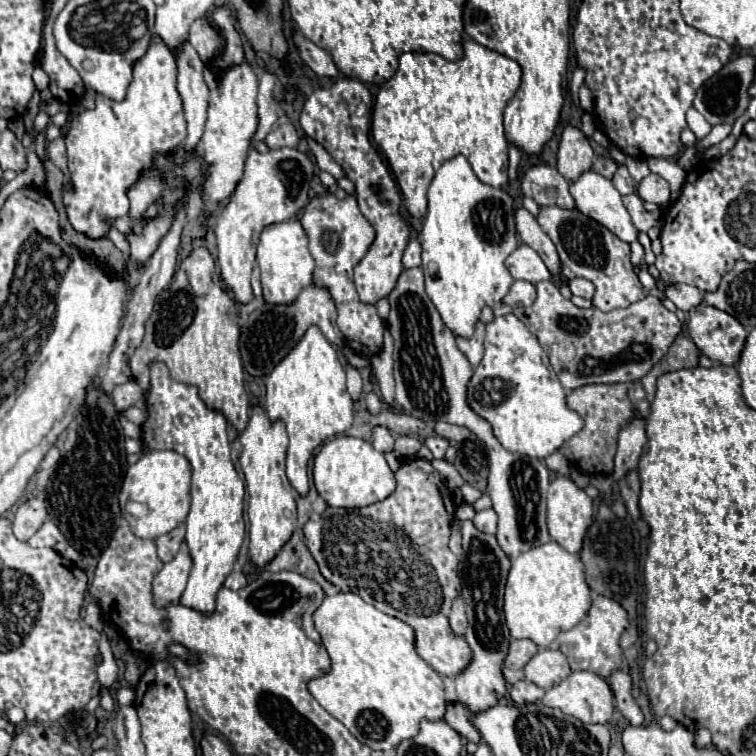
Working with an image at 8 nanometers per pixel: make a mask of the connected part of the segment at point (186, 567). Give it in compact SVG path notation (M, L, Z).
M179 552L171 562L167 562L153 580L153 600L157 608L177 602L185 590L187 576L193 562L187 552Z

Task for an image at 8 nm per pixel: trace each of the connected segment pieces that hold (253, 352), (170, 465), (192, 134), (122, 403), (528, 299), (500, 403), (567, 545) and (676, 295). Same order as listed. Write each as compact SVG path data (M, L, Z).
M307 286L299 294L299 298L289 306L265 304L265 306L253 310L247 320L247 336L241 338L241 342L239 342L239 352L241 352L245 372L249 372L251 376L269 374L293 350L293 346L303 338L307 328L313 324L321 328L321 332L325 334L325 338L331 344L341 346L343 342L339 340L339 332L335 328L335 318L337 318L337 310L333 306L333 300L329 298L329 292L325 288L317 288L317 286Z
M151 450L145 452L133 466L127 468L123 484L118 495L122 503L123 518L129 522L133 534L139 538L155 540L161 534L167 534L177 524L185 522L191 496L191 466L189 460L175 450Z
M185 42L185 50L181 50L181 58L177 58L177 92L183 100L183 114L187 120L187 140L185 152L193 152L201 140L205 120L207 120L207 102L209 88L203 80L203 68L197 50Z
M129 380L121 386L115 386L113 392L111 392L111 398L113 398L113 404L117 408L117 412L123 412L127 410L129 406L133 406L137 400L141 400L145 396L145 392L137 386L137 382Z
M517 280L513 282L509 294L503 298L503 304L509 304L511 308L519 308L519 306L531 306L537 298L537 290L531 282L525 280Z
M513 314L487 324L485 356L469 382L469 406L491 426L509 452L547 458L583 428L583 418L567 408L567 394L557 380L537 338Z
M557 476L551 480L547 490L547 526L551 538L561 544L567 552L579 554L583 548L583 538L587 528L593 524L593 500L573 484L571 478Z
M689 284L667 286L665 294L683 312L689 312L691 308L695 308L695 306L699 306L703 302L703 292L697 290L695 286L689 286Z

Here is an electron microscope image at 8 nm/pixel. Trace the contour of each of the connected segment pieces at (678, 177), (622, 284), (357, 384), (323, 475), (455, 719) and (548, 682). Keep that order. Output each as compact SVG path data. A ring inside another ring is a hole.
M649 158L647 160L647 164L649 164L649 170L651 172L655 172L655 174L659 174L661 178L665 178L667 182L669 182L669 186L671 186L671 200L669 200L669 204L667 206L671 206L671 204L675 204L677 202L677 198L679 198L679 190L681 190L681 186L683 186L683 182L685 182L685 176L687 176L687 172L679 166L679 164L675 164L673 160L667 160L667 158Z
M543 206L537 222L543 232L555 242L559 258L561 258L561 276L565 280L573 278L587 278L597 288L597 308L599 310L615 310L615 308L627 308L629 304L643 300L649 290L643 288L639 282L631 262L629 262L629 244L621 242L613 232L605 230L599 222L593 222L589 216L581 214L577 208L563 210L559 206Z
M345 366L345 370L347 370L347 392L349 392L351 398L357 402L357 398L359 398L359 394L361 394L361 386L363 386L361 376L359 376L359 372L353 370L351 366Z
M337 436L321 446L313 460L313 480L317 492L333 508L371 506L395 490L395 474L385 462L385 456L377 452L371 442L353 436Z
M449 702L447 714L445 714L445 722L447 722L459 736L463 736L467 742L475 742L475 744L481 742L481 736L479 736L479 732L475 730L475 726L471 724L467 710L465 710L459 702Z
M541 648L525 666L525 680L549 690L569 676L567 658L561 652Z

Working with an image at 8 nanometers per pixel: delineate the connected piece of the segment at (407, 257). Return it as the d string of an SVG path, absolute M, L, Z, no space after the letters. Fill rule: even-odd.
M411 240L405 254L403 254L403 266L415 268L419 264L421 264L421 244L419 244L419 240Z

